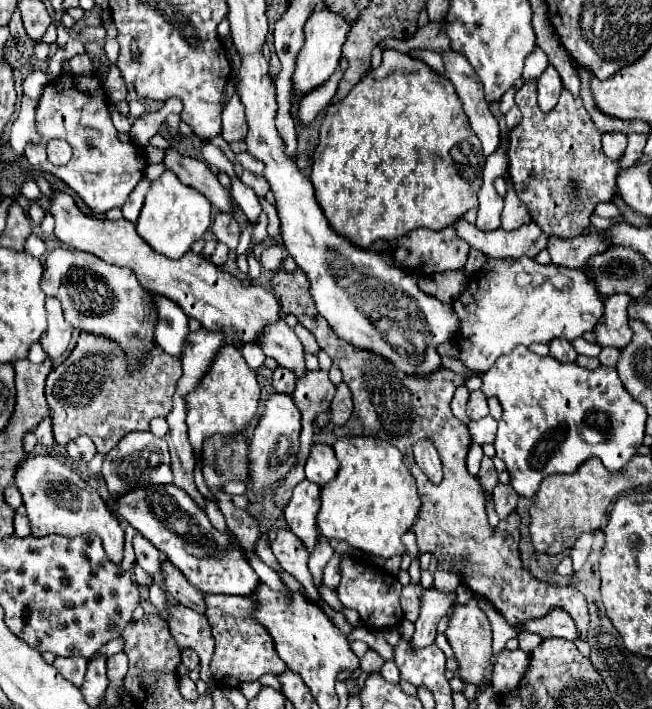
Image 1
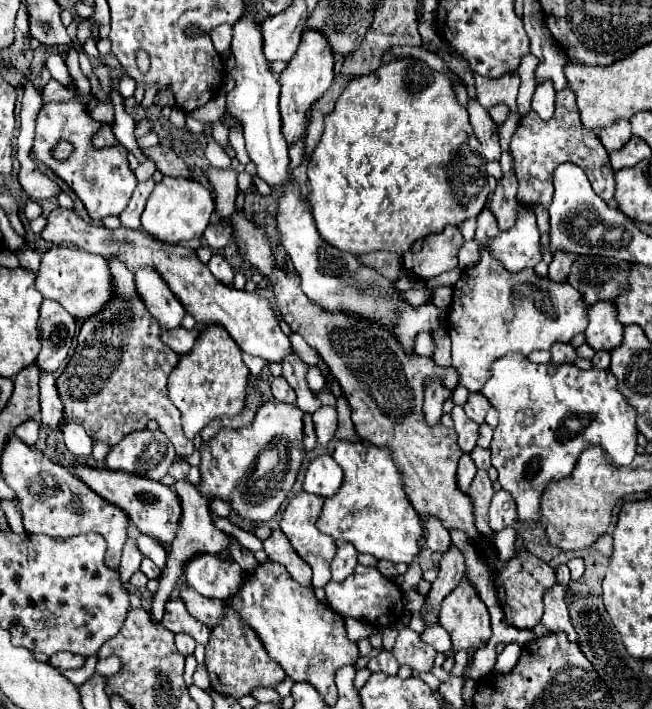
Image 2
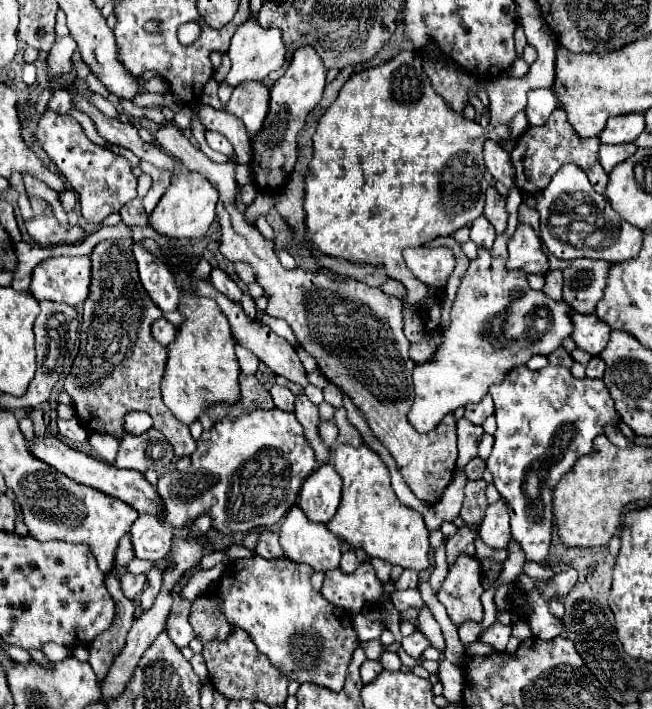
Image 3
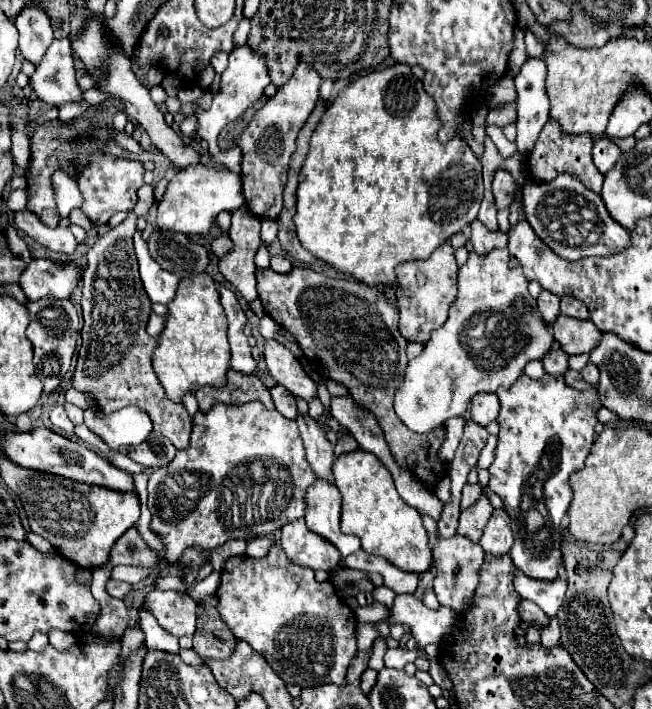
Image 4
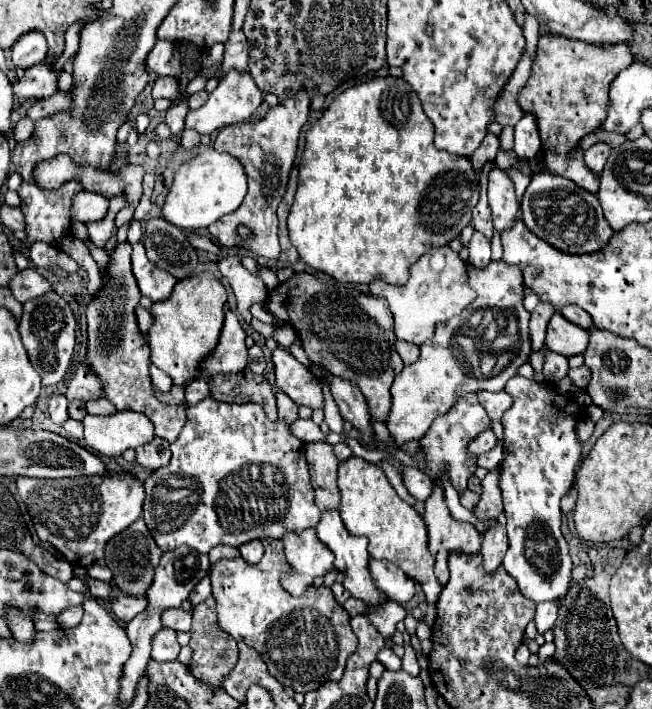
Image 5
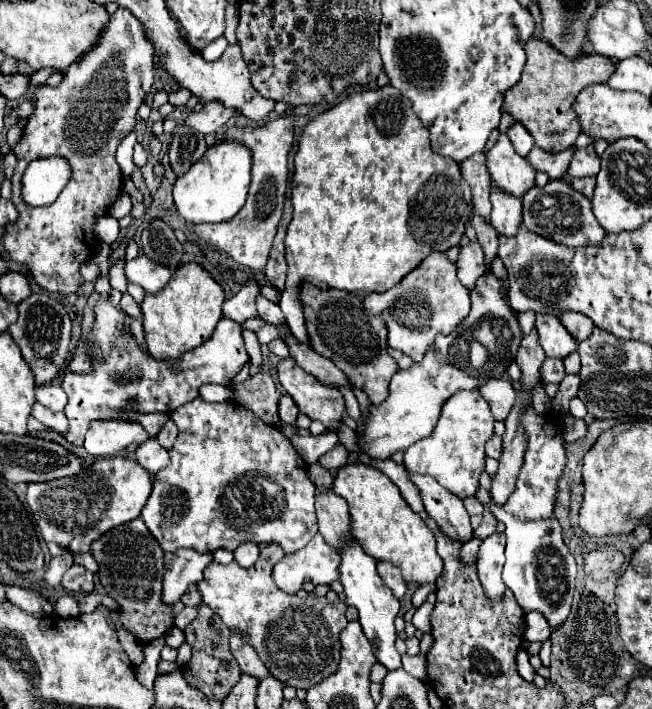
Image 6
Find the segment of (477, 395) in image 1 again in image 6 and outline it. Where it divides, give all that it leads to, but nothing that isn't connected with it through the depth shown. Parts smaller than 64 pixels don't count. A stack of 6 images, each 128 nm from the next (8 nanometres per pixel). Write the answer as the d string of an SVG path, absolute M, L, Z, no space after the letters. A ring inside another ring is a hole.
M492 378L486 384L482 384L478 390L484 396L484 400L490 404L494 420L504 420L516 400L516 392L514 392L510 380L508 378Z

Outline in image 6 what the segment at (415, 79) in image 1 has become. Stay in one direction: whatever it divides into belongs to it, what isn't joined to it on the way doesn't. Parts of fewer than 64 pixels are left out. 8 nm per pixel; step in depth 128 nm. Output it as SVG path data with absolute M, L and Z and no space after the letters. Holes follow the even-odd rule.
M390 84L376 88L376 90L354 92L354 94L346 96L334 108L316 116L312 122L308 122L298 146L300 148L294 156L294 178L292 178L292 182L294 182L292 184L294 212L292 212L292 222L288 224L288 234L286 234L288 278L286 278L286 286L282 290L282 298L278 304L284 312L286 324L288 324L290 332L296 336L296 340L308 342L308 338L304 336L304 316L302 316L300 298L298 298L298 288L302 282L318 280L318 282L326 282L332 288L348 290L348 292L358 292L358 290L384 292L384 290L400 284L400 280L408 272L412 272L432 250L448 250L460 242L460 238L464 236L468 216L472 216L472 188L468 188L468 182L464 180L464 176L460 172L460 164L456 164L454 160L448 160L446 156L432 152L432 148L428 144L428 130L424 128L424 124L420 124L420 118L412 112L412 102L408 102L402 96L402 92L396 92L396 88L392 88Z

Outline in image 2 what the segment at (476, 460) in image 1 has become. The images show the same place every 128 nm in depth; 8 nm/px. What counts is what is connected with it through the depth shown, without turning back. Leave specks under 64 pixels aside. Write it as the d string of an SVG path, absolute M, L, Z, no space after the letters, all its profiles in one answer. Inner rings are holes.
M462 454L460 462L458 462L458 486L462 490L468 490L470 484L472 484L472 478L476 476L476 464L472 460L470 454Z

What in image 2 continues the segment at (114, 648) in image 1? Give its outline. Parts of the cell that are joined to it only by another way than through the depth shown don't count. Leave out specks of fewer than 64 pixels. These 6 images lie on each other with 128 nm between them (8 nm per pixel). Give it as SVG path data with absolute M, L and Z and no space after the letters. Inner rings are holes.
M91 656L88 657L85 661L85 664L82 668L77 670L66 670L59 672L66 677L68 680L70 680L73 684L75 684L77 687L82 685L92 674L95 672L95 667L98 662L98 657Z

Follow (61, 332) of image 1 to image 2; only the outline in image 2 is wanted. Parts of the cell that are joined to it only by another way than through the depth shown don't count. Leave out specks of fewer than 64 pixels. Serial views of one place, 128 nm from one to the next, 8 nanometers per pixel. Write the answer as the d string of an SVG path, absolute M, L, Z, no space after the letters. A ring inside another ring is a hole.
M44 300L38 326L42 348L36 364L44 372L56 372L68 358L68 350L76 336L76 320L54 300Z

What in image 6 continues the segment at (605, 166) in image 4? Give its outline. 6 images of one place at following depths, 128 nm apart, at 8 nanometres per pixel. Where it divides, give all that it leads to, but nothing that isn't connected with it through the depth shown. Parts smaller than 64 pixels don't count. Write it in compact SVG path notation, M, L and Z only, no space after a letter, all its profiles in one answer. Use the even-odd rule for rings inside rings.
M594 146L578 150L572 158L570 168L568 168L568 176L584 178L584 176L596 176L596 172L600 172L600 158L594 152Z

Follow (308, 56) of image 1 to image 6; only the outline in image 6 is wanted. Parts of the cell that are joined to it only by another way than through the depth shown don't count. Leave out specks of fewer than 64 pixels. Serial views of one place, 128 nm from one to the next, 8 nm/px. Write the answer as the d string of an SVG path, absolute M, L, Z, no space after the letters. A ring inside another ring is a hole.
M278 116L276 120L266 122L264 126L232 126L224 132L222 140L240 142L250 148L252 152L252 182L250 192L244 208L226 222L220 224L198 224L194 226L194 232L214 244L216 248L228 252L240 266L246 266L250 270L260 272L268 260L268 252L272 250L272 240L276 236L276 226L282 216L284 206L284 194L288 188L288 154L294 144L294 116Z

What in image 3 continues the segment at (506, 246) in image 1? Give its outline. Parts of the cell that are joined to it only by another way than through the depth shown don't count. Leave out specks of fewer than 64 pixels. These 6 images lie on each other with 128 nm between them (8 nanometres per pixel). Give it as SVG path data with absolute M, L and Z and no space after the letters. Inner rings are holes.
M520 222L512 238L508 240L508 259L506 267L508 270L524 270L528 274L548 272L548 258L542 252L540 240L530 224Z

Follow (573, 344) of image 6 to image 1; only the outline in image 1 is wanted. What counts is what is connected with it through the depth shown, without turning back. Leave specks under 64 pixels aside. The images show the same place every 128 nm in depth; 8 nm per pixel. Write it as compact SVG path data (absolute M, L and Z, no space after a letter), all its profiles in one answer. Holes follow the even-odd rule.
M612 294L606 298L604 316L594 328L600 346L626 348L632 342L632 328L628 324L628 306L632 300L634 298L628 294Z

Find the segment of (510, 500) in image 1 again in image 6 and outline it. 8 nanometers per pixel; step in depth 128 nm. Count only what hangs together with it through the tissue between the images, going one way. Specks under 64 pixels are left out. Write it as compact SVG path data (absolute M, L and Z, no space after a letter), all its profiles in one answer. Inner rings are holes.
M496 532L482 542L480 552L478 552L478 576L484 586L484 592L492 600L502 598L506 590L500 578L500 572L504 566L504 544L506 544L504 534Z

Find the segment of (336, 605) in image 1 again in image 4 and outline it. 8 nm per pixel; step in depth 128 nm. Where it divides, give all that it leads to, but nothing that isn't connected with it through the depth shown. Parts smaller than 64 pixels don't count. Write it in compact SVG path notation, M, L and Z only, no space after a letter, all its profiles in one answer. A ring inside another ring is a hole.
M304 518L288 522L282 528L280 546L286 556L298 566L330 572L340 564L340 552L336 552L336 546L310 532L304 524Z

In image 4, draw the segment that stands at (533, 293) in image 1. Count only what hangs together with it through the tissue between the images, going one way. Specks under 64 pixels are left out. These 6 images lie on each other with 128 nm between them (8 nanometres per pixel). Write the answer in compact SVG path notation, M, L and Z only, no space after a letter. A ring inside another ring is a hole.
M494 248L488 256L470 252L458 272L458 296L452 302L450 318L442 328L432 332L422 354L410 360L404 384L394 398L394 410L412 432L428 434L446 420L464 416L472 396L514 384L522 376L526 362L542 358L552 342L552 330L540 320L536 300L528 292L528 280L520 268L508 268L508 250ZM478 312L488 314L488 326L484 332L486 342L480 340L480 348L474 352L462 332Z

